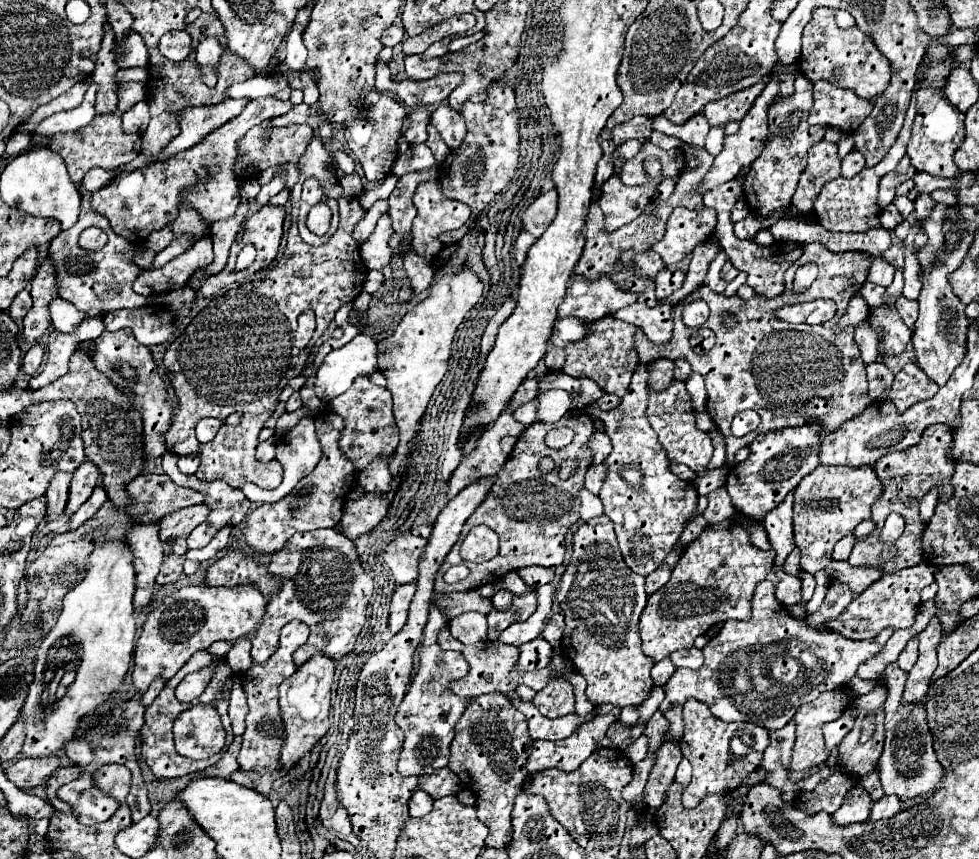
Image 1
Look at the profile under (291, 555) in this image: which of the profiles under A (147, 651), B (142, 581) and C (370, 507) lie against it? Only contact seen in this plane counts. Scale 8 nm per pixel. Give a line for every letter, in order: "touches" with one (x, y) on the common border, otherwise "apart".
A: touches (263, 614)
B: apart
C: touches (344, 535)

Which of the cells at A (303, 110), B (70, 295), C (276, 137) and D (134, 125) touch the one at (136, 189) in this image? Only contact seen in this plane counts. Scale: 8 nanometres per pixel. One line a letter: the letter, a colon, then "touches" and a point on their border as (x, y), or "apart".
A: touches (282, 114)
B: touches (110, 224)
C: touches (241, 138)
D: apart

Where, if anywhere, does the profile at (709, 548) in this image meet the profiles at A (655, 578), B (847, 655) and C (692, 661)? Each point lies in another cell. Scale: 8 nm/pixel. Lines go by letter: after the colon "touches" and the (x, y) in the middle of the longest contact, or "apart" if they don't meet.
A: touches (663, 585)
B: touches (751, 606)
C: touches (679, 648)

